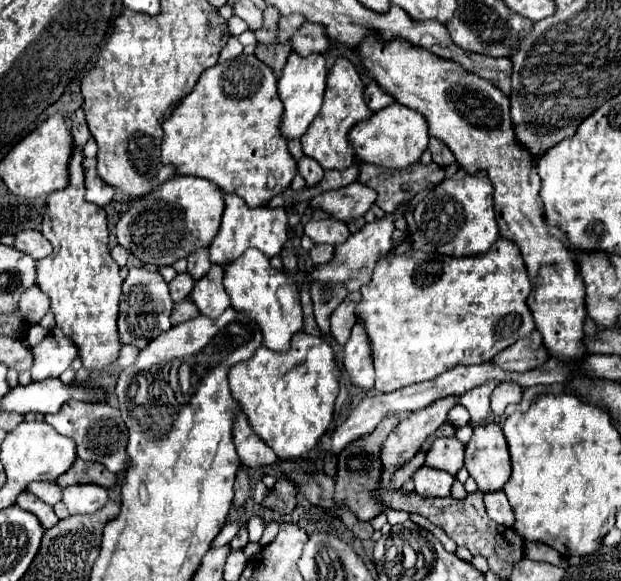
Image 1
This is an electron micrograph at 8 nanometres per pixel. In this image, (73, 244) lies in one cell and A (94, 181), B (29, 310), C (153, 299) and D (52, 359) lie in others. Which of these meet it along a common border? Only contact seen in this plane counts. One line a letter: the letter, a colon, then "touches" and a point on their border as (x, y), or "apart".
A: touches (85, 187)
B: touches (45, 293)
C: touches (118, 313)
D: touches (70, 338)

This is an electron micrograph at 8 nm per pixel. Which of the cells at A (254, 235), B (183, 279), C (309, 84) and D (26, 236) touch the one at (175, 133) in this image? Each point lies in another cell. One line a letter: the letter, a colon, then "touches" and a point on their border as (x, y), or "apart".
A: touches (244, 200)
B: apart
C: touches (282, 111)
D: apart

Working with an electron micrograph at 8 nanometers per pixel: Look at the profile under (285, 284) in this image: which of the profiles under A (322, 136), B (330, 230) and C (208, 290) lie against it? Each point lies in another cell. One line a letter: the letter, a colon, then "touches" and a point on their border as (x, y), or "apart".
A: apart
B: apart
C: touches (224, 286)

